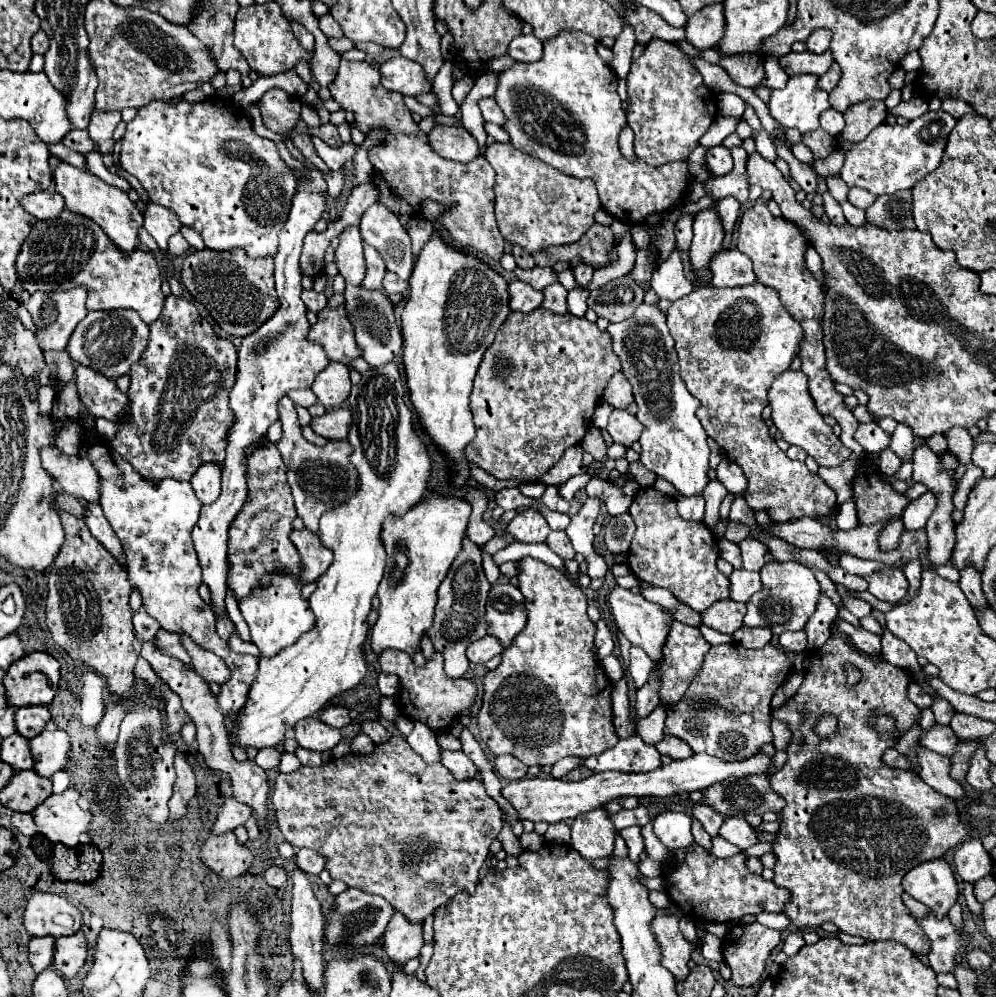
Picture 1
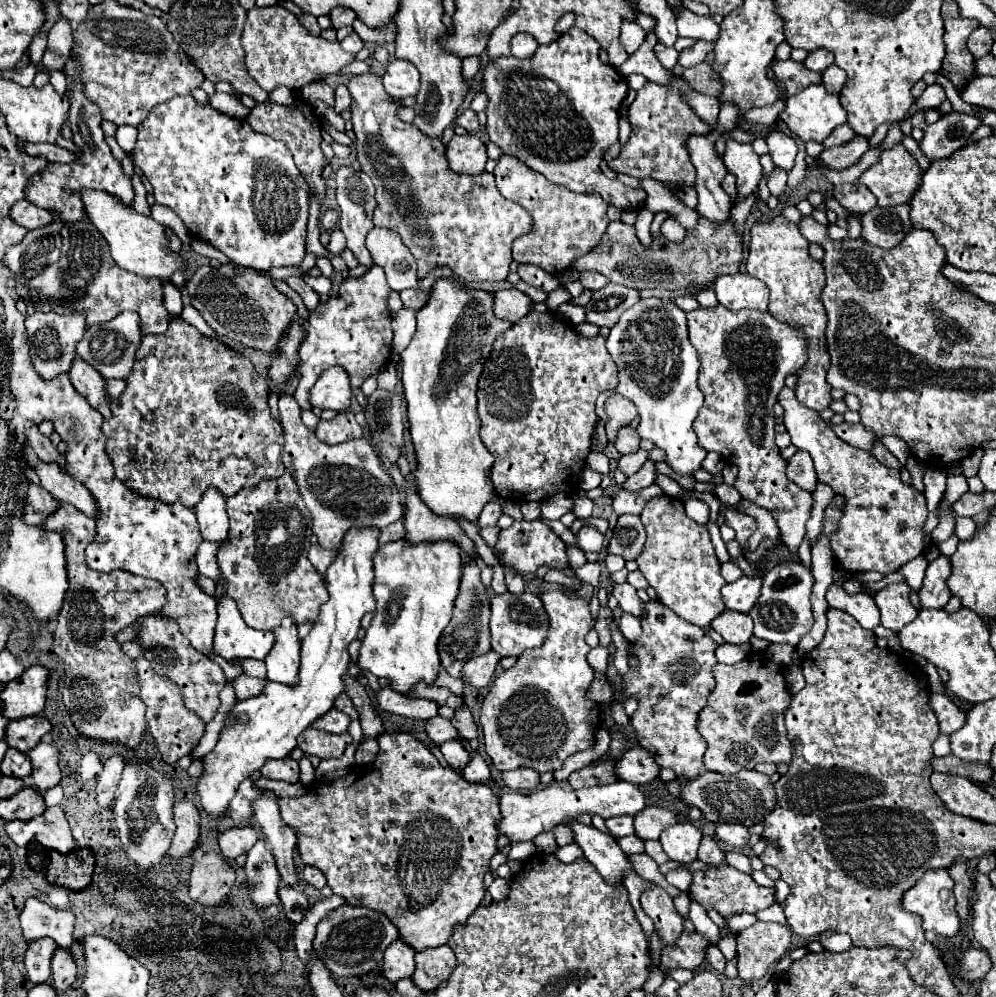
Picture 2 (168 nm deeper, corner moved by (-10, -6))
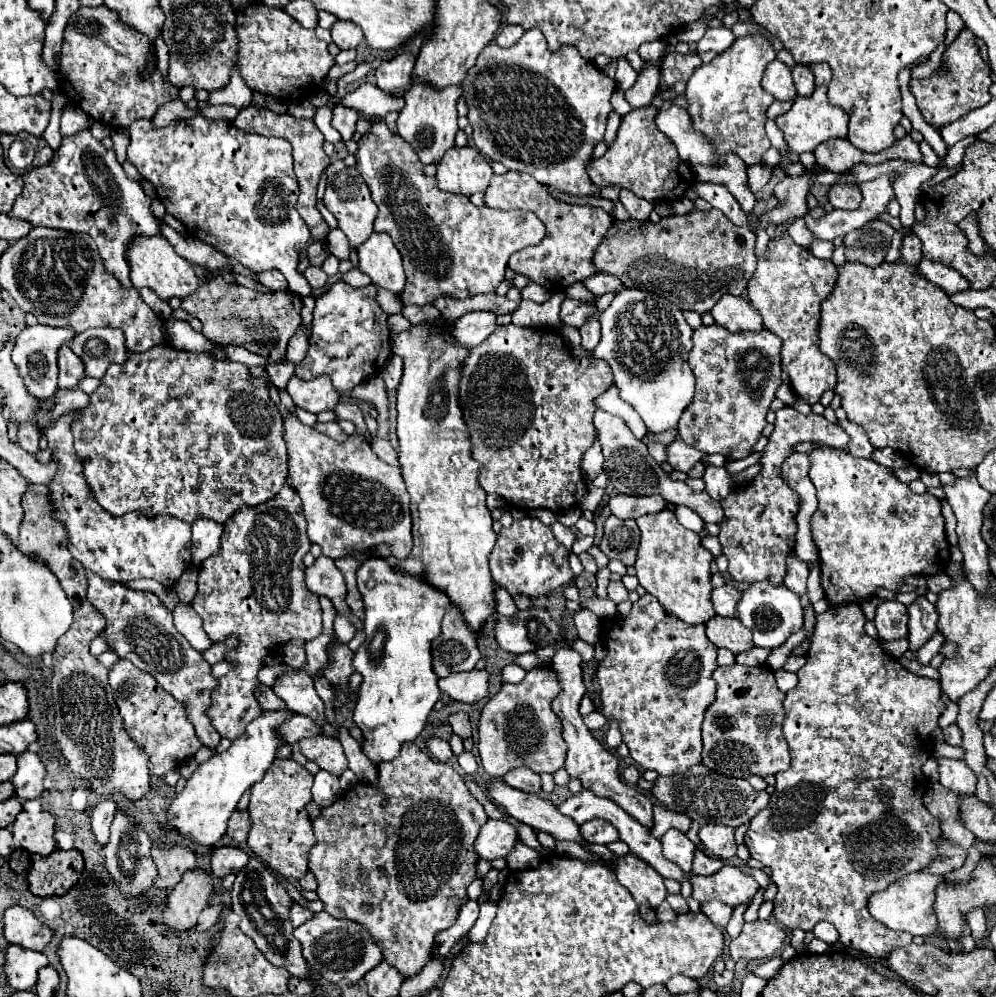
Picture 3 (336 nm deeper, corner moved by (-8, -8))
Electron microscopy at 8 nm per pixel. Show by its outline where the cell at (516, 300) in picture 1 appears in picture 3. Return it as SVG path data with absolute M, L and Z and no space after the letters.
M478 310L478 312L468 312L462 318L454 322L452 336L456 338L458 344L466 344L470 348L482 344L494 330L496 330L496 314Z

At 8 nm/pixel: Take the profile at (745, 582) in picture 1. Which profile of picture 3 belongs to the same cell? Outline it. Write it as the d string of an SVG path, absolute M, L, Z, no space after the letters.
M732 584L712 590L712 604L718 616L734 616L740 598L742 598L742 592Z

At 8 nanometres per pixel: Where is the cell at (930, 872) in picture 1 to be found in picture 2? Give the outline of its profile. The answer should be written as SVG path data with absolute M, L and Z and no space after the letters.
M946 868L940 870L932 870L928 874L924 874L924 878L920 878L920 882L916 882L916 886L912 886L908 892L904 892L904 910L916 914L922 918L922 928L924 930L932 930L940 936L956 936L960 930L960 918L956 914L956 900L954 900L954 880L948 876Z

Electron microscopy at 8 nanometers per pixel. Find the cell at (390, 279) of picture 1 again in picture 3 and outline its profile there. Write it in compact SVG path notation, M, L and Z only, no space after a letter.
M410 304L402 308L402 316L408 318L410 324L418 324L418 322L434 322L440 316L440 312L434 308L434 304L426 304L426 306Z

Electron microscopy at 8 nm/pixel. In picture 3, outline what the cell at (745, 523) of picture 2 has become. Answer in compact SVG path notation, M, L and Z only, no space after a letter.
M596 410L594 426L598 430L598 438L600 438L600 444L602 444L604 472L608 474L608 478L610 478L612 486L616 488L616 492L620 492L620 494L636 494L636 496L660 494L668 504L692 508L706 524L722 524L726 520L720 502L712 500L706 492L692 492L684 482L670 480L670 476L648 454L646 446L640 440L634 438L634 434L628 430L626 422L620 416L614 416L614 414L604 412L604 410Z

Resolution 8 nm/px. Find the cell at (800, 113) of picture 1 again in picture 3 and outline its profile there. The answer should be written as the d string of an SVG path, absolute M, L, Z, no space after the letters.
M816 86L810 96L798 96L792 104L792 108L776 118L778 128L784 132L784 138L788 146L796 152L814 152L814 148L830 138L846 138L848 132L848 116L840 106L832 106L826 96L824 86Z

